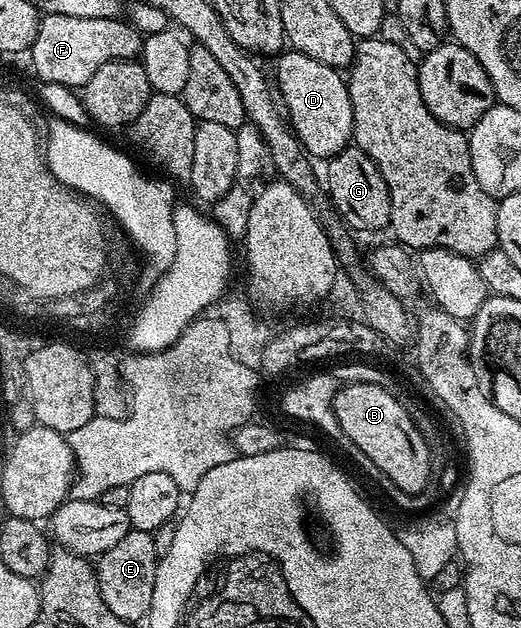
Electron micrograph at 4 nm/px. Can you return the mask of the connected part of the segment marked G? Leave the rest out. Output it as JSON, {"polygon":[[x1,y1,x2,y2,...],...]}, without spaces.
{"polygon":[[350,145,328,160,326,167,329,168,326,169,325,175,323,173,323,183,327,188,327,199,328,202,333,202,341,223,354,232,386,230,391,221,391,193,387,189,387,181,383,181,383,173,379,173,379,165,375,165,375,161,371,161,371,157,363,153,363,149]]}

